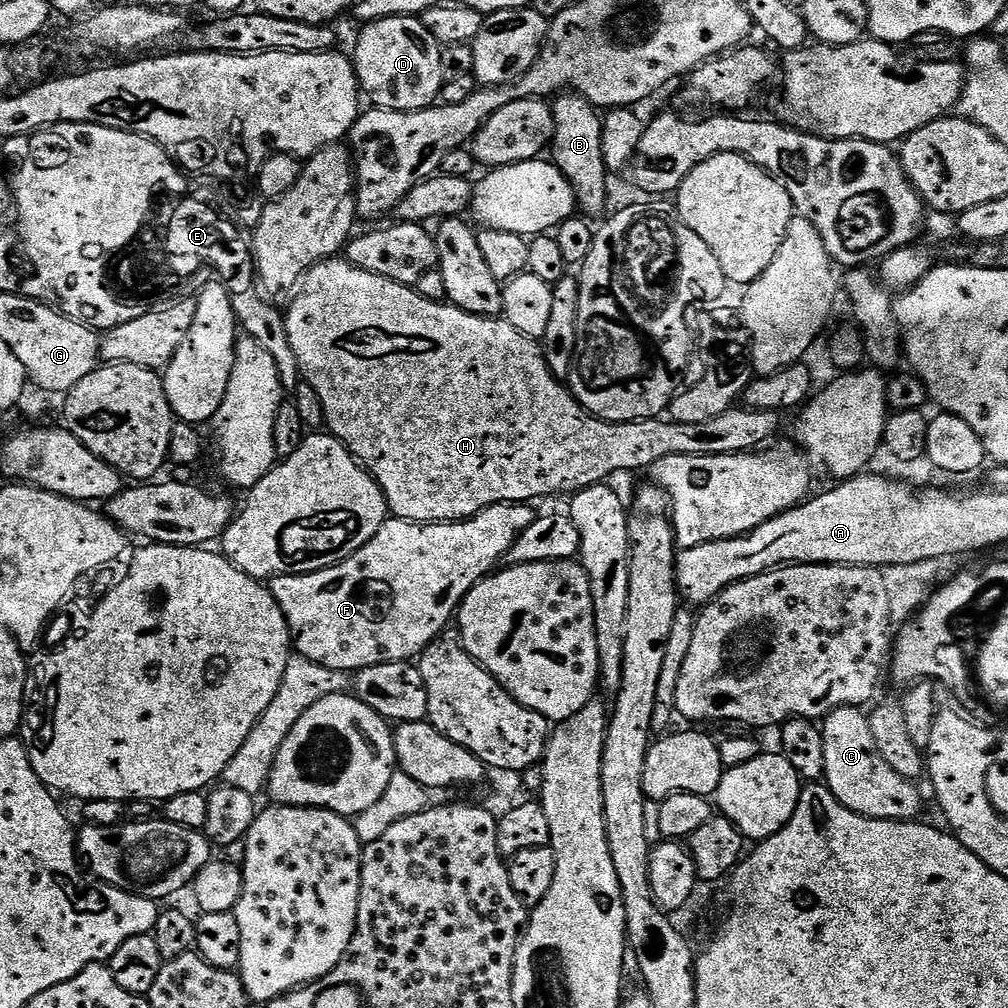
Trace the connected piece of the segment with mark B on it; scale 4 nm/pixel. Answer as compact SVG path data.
M571 90L557 95L551 101L556 116L556 129L550 141L551 163L570 182L576 192L576 207L585 217L593 218L608 204L608 180L610 173L604 165L602 154L602 116L585 96Z

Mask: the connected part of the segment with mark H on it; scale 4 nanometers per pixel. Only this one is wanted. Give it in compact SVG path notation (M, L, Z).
M329 258L315 264L300 281L298 291L291 297L283 315L286 334L289 335L290 347L297 358L301 377L318 394L322 402L327 431L339 438L352 451L352 455L368 469L386 498L389 513L398 520L413 520L419 524L471 520L473 516L495 504L536 502L539 496L556 496L559 492L565 494L579 492L591 484L607 481L612 478L608 476L614 475L615 472L632 472L635 468L648 470L654 462L658 462L658 458L722 456L735 452L751 452L767 445L767 440L780 428L779 411L749 406L741 406L742 408L733 406L718 414L718 418L710 418L710 422L693 424L677 424L667 419L664 421L664 418L633 420L630 424L599 420L584 411L584 407L577 402L571 391L546 366L539 343L514 330L514 326L510 326L507 320L491 316L475 316L451 302L427 300L416 292L415 287L399 284L385 276L370 274L354 266L346 258Z

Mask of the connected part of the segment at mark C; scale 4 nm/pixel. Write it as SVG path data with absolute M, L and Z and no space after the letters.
M845 706L835 708L829 716L823 717L819 725L822 734L822 758L824 759L823 783L828 785L834 798L842 802L854 814L862 814L866 818L875 820L907 820L915 821L920 812L920 792L917 785L911 780L902 778L898 770L894 770L886 763L886 758L878 754L878 745L874 742L874 734L870 730L868 712L860 706Z

